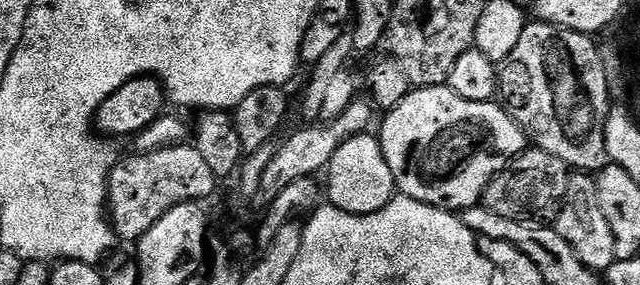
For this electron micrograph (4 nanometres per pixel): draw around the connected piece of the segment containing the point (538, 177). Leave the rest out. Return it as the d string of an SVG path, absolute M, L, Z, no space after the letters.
M528 149L513 159L502 171L489 181L481 200L481 206L489 209L489 213L497 213L500 217L509 217L512 221L550 220L559 214L567 199L567 190L572 172L567 163L553 153L545 153L538 149Z

